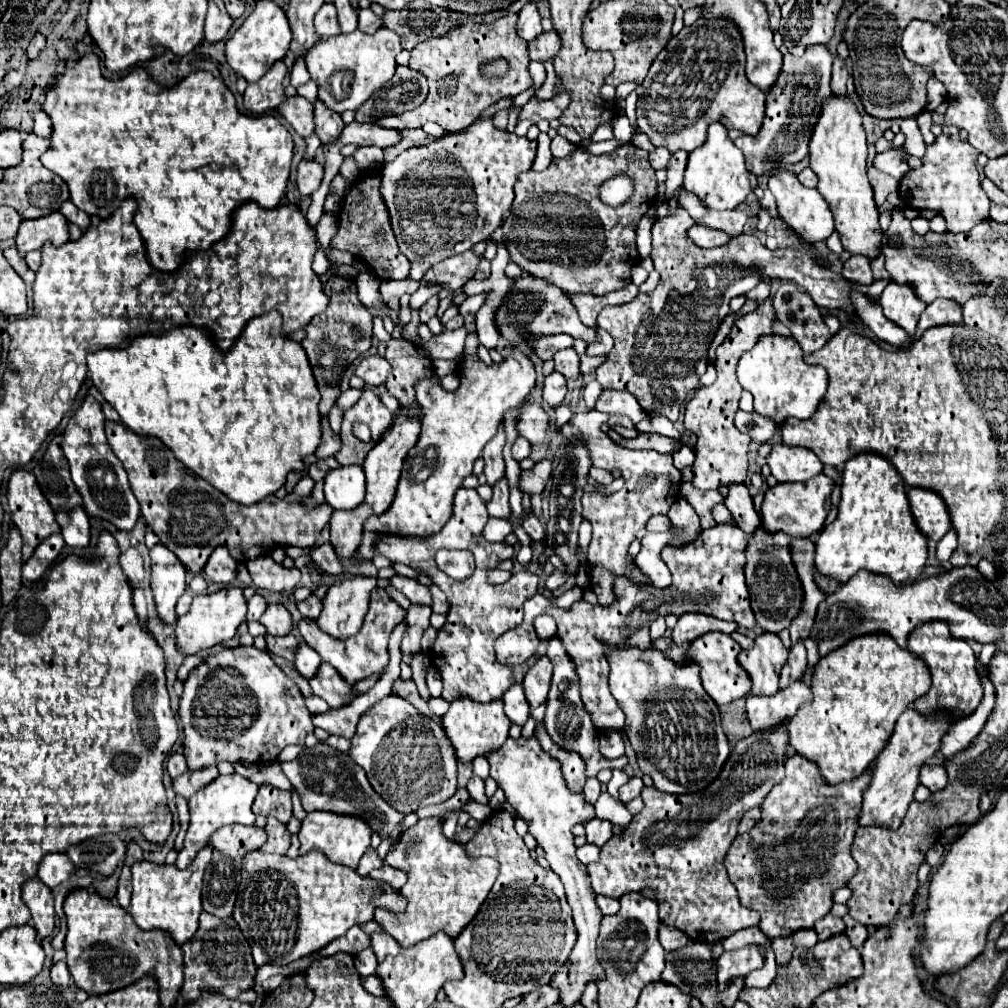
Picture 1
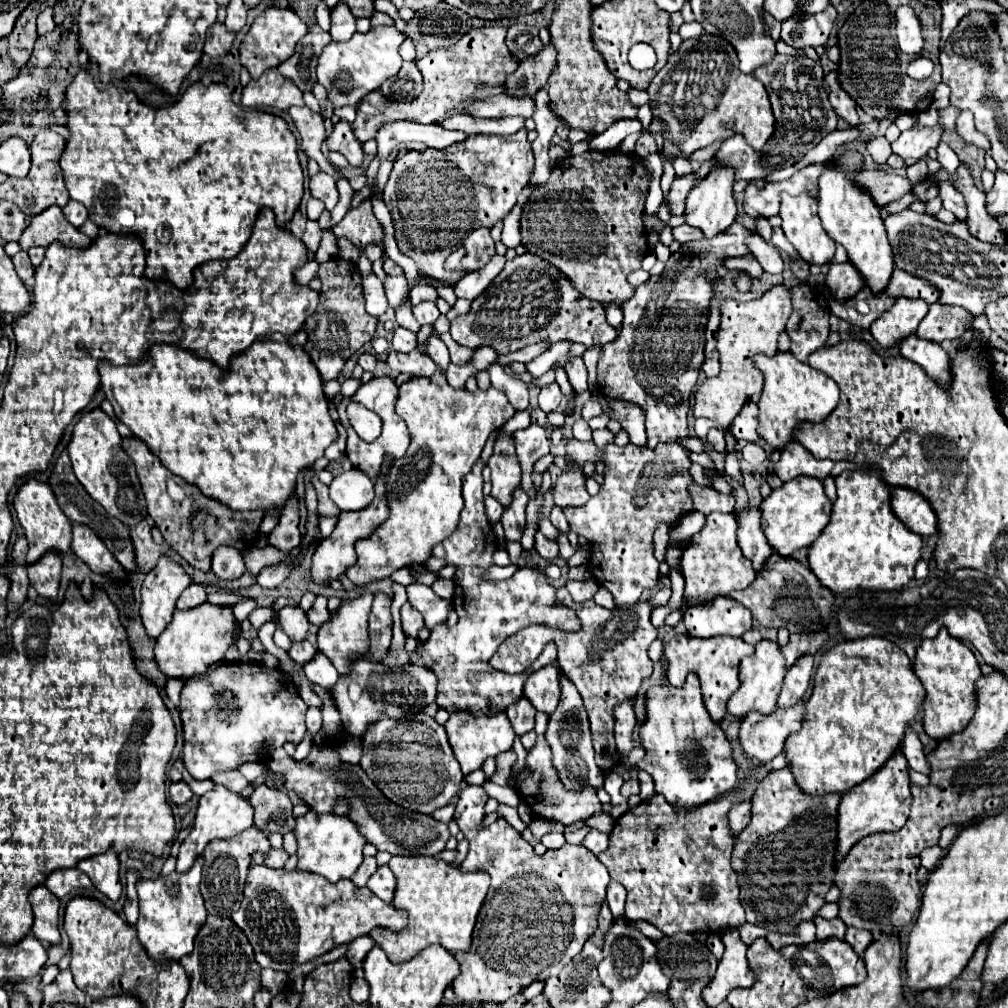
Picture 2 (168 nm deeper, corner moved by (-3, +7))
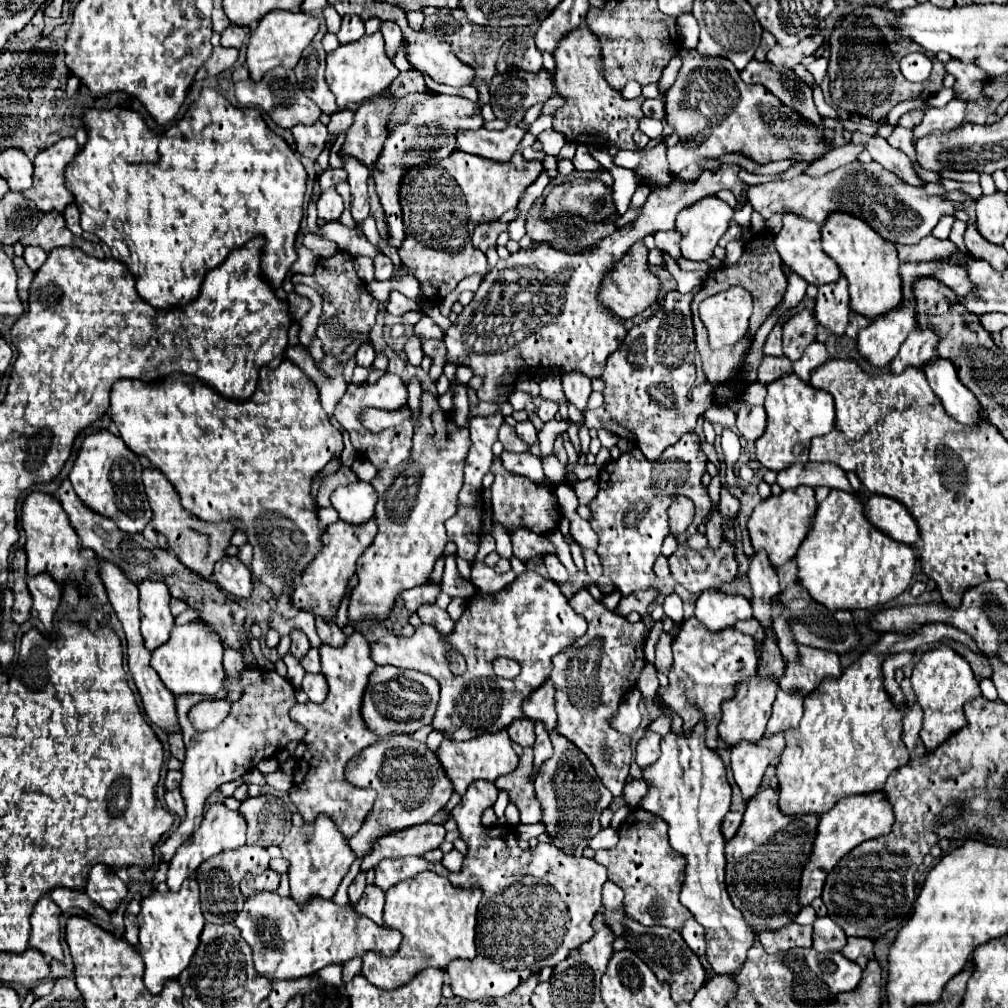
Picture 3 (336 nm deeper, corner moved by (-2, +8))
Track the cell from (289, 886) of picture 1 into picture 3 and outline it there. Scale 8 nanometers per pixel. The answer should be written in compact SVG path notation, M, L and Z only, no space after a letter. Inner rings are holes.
M254 893L248 897L234 923L252 947L256 973L270 981L308 977L326 965L344 965L354 957L362 957L366 951L394 955L402 943L398 931L372 923L368 917L358 915L352 905L338 907L328 899L312 899L300 909L292 897L282 899L278 893Z

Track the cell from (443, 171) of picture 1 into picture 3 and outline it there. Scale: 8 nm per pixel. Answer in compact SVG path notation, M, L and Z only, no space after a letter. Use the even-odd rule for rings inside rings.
M456 151L448 159L440 159L438 169L450 175L450 185L422 185L404 181L400 187L406 229L404 245L398 251L402 271L404 275L414 273L426 299L444 299L464 277L486 275L486 255L470 245L472 231L476 225L496 221L502 217L502 213L514 209L526 187L532 185L542 173L542 163L526 161L520 153L516 153L510 163L496 163ZM436 247L442 247L442 251L436 251Z

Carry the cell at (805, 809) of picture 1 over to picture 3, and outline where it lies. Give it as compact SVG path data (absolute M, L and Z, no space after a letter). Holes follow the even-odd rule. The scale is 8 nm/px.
M770 787L748 801L738 833L726 841L726 887L754 933L776 931L800 911L800 873L810 859L816 827L818 815L784 815L778 809L778 791Z

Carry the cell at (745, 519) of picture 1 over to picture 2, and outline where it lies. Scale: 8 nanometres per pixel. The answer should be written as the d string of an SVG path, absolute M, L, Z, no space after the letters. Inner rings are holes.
M743 508L733 510L733 516L737 520L737 542L745 554L753 562L755 570L761 570L765 560L771 556L773 548L769 548L769 542L761 530L759 508Z

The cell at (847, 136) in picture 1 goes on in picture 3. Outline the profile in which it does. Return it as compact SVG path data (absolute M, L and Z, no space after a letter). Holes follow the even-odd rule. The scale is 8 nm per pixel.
M832 213L822 227L822 251L836 261L848 281L850 309L868 319L878 319L902 303L902 279L896 245L882 239L870 225L848 213Z

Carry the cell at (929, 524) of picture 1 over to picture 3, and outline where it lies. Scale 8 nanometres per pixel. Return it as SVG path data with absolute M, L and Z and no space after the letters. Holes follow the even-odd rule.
M870 495L864 505L864 513L868 515L868 519L872 519L874 527L880 527L884 531L884 535L892 535L892 539L908 545L918 543L920 533L916 521L902 503L884 495Z

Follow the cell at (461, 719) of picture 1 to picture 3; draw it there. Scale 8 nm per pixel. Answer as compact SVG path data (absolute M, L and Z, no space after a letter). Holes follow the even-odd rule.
M502 729L498 733L484 733L470 741L452 741L444 739L436 757L440 759L440 765L444 767L444 773L448 773L448 779L452 781L452 787L456 793L464 795L470 783L476 779L484 781L496 781L500 775L508 775L518 767L518 757L512 751L512 741L508 737L508 731Z

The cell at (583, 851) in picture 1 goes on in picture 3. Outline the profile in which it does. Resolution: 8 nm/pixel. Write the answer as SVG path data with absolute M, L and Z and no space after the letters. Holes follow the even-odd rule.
M612 827L602 829L594 839L590 839L590 847L592 847L594 851L612 849L612 847L616 847L616 843L618 843L618 833L616 833Z

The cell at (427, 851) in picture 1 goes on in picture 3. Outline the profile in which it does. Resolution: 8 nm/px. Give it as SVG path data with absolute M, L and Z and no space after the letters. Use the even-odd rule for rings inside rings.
M424 871L386 891L384 925L402 933L402 945L394 957L364 953L362 975L380 989L396 989L416 977L422 969L446 969L452 959L472 959L476 955L476 909L480 889L456 889L446 877Z

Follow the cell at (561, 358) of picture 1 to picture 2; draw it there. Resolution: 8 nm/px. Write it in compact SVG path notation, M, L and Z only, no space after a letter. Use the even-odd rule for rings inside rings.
M581 356L569 358L565 364L565 372L567 372L569 382L575 388L575 392L587 390L587 368L585 368L585 362Z

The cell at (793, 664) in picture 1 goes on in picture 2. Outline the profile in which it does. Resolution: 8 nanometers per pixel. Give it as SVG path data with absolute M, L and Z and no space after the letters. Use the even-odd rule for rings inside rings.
M801 656L801 660L797 660L797 664L793 664L793 668L787 670L777 706L781 708L791 706L805 696L805 690L811 680L811 670L813 670L813 656Z

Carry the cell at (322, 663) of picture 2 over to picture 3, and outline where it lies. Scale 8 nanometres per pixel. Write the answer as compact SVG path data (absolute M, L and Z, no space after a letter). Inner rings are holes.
M306 673L306 677L304 677L304 681L302 681L302 689L306 691L306 695L308 695L308 699L312 701L312 703L322 703L324 699L326 699L326 695L328 695L328 685L326 685L326 679L324 679L324 675L320 673Z

